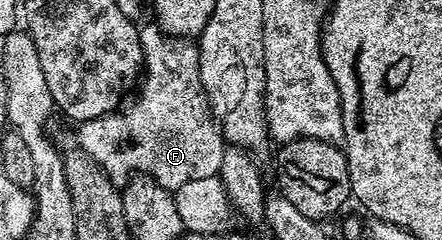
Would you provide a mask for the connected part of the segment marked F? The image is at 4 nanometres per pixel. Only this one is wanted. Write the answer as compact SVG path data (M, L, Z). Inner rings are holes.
M153 22L140 29L140 36L145 53L143 79L139 84L141 97L130 108L125 106L82 123L77 128L76 143L114 182L120 181L120 176L146 175L165 189L176 192L187 182L218 175L227 141L221 135L221 126L217 123L209 104L209 95L203 86L198 45L189 38L169 36Z

